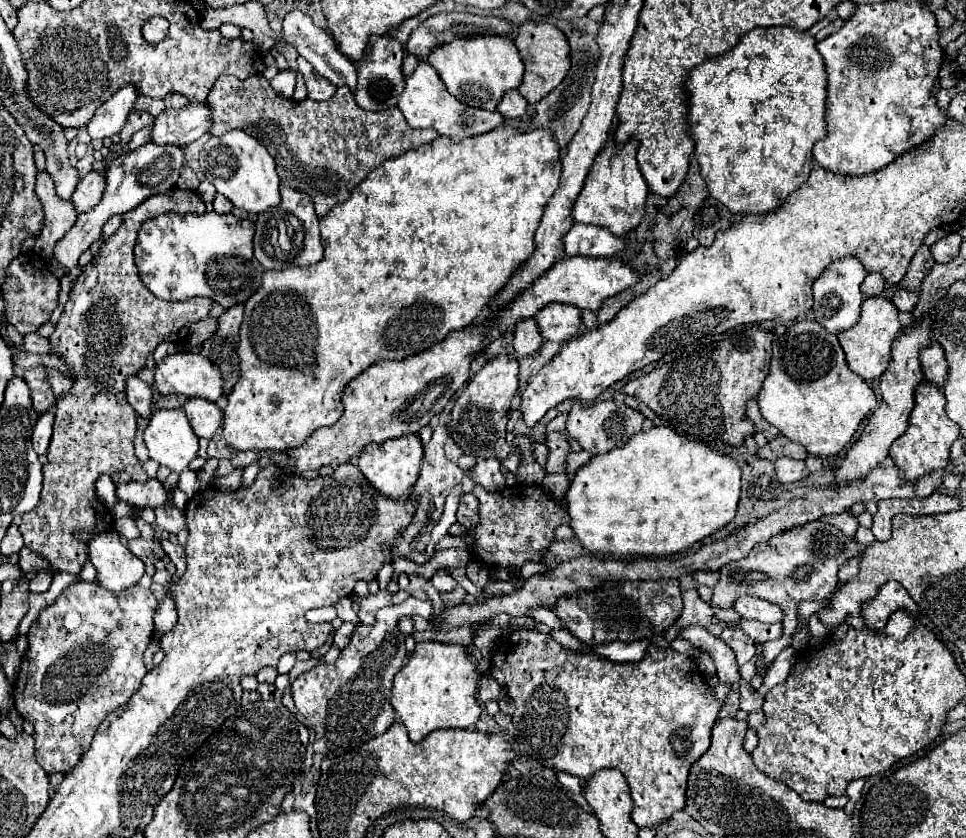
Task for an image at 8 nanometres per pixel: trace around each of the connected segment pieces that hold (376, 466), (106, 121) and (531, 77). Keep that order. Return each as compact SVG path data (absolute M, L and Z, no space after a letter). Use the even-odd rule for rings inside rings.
M409 434L409 436L393 438L393 440L387 440L381 444L371 444L367 448L363 448L363 454L359 456L359 470L367 478L367 482L371 486L375 486L375 490L379 494L383 494L385 498L397 500L397 498L405 498L411 492L411 488L415 486L421 458L423 458L421 440L419 440L419 436Z
M131 84L119 88L117 94L113 94L105 104L101 104L97 108L95 116L87 124L89 136L93 140L103 140L103 138L109 138L111 134L119 132L123 128L123 124L127 122L127 114L133 110L133 104L139 96L141 96L141 92Z
M525 22L519 26L515 36L515 46L519 48L519 54L525 62L525 76L523 84L519 86L519 92L525 96L527 102L539 102L543 96L547 96L553 88L557 88L563 78L567 76L571 68L571 56L569 56L569 44L565 34L547 22Z

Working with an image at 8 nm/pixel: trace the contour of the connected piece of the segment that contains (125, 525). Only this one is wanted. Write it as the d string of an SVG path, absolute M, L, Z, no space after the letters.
M121 517L115 520L115 530L128 540L140 537L140 531L136 526L135 521L128 517Z

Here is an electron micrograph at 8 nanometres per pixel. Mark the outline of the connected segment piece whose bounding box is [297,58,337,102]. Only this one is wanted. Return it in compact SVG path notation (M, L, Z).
M297 58L297 72L303 74L305 86L307 86L307 98L309 100L329 100L335 94L335 86L331 86L331 82L327 82L325 78L321 78L319 74L315 74L313 66L305 60L305 58Z

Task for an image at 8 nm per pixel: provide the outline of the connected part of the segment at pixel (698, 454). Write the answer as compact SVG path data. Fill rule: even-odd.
M667 426L631 436L623 448L593 456L573 476L565 492L571 530L589 552L623 556L671 556L691 548L735 518L741 490L741 468L729 456L687 440Z

